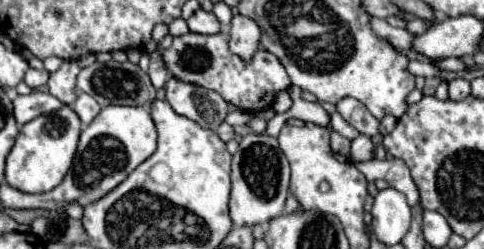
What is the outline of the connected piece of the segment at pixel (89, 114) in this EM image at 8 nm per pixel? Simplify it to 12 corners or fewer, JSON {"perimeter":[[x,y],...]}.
{"perimeter":[[79,94],[73,110],[83,124],[99,114],[101,106],[89,94]]}

